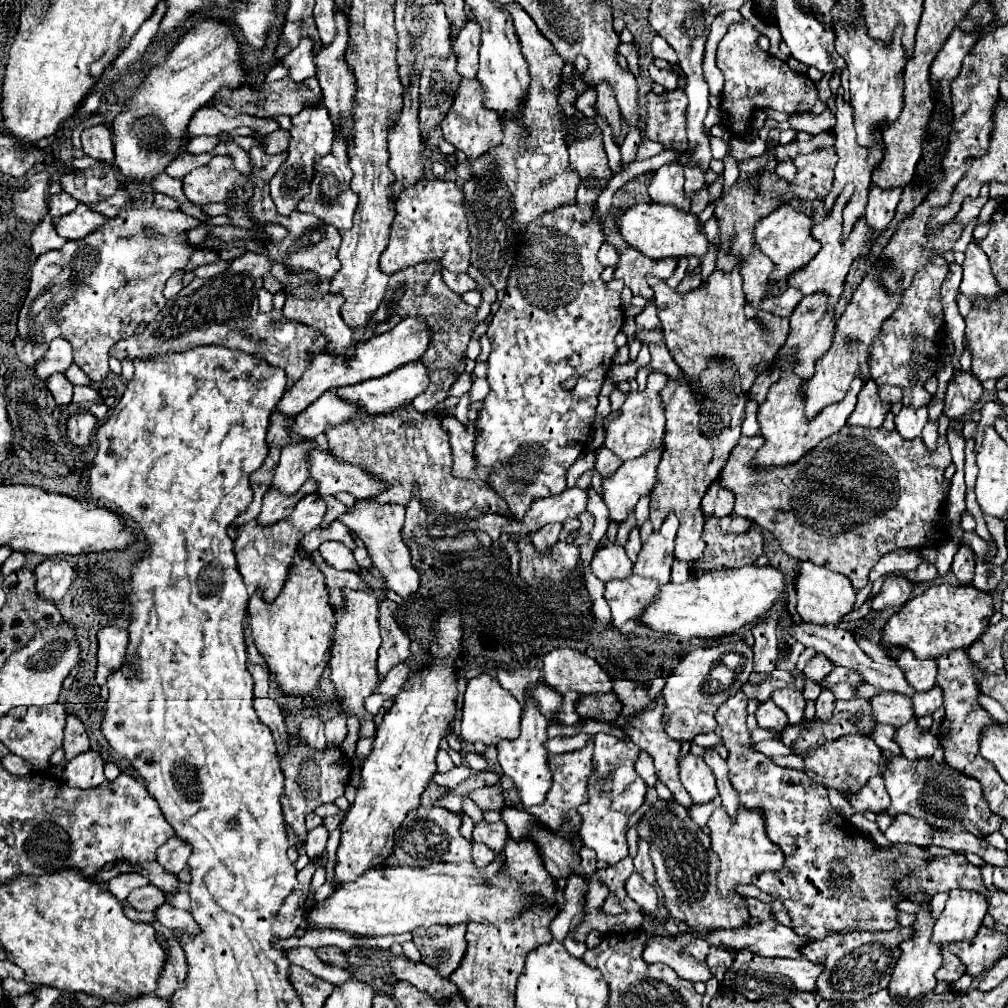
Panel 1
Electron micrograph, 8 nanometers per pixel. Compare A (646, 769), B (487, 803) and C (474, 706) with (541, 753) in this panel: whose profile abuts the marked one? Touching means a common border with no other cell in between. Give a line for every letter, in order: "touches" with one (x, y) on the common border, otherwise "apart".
A: apart
B: touches (510, 779)
C: touches (519, 731)

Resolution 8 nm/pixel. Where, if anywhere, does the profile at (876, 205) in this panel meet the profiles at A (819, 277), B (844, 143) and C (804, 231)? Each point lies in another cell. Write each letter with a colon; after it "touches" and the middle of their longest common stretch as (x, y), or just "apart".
A: touches (867, 233)
B: touches (867, 200)
C: apart

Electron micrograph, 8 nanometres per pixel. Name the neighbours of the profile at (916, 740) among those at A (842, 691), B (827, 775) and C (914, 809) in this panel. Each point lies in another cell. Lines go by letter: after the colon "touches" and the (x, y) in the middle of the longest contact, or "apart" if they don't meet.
A: apart
B: apart
C: touches (917, 759)

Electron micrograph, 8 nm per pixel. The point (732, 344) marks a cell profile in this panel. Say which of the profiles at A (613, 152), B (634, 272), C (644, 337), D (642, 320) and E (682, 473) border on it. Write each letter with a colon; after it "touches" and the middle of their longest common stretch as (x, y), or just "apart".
A: apart
B: touches (651, 287)
C: touches (662, 332)
D: touches (657, 311)
E: touches (707, 369)

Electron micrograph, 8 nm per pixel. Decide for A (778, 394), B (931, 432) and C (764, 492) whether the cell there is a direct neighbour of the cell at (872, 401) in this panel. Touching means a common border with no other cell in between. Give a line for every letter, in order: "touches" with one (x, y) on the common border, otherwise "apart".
A: touches (855, 405)
B: apart
C: touches (863, 427)

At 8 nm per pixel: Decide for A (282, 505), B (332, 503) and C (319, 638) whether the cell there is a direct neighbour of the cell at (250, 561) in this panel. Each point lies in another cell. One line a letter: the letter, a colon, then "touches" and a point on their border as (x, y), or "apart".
A: touches (279, 519)
B: touches (326, 510)
C: touches (280, 590)

